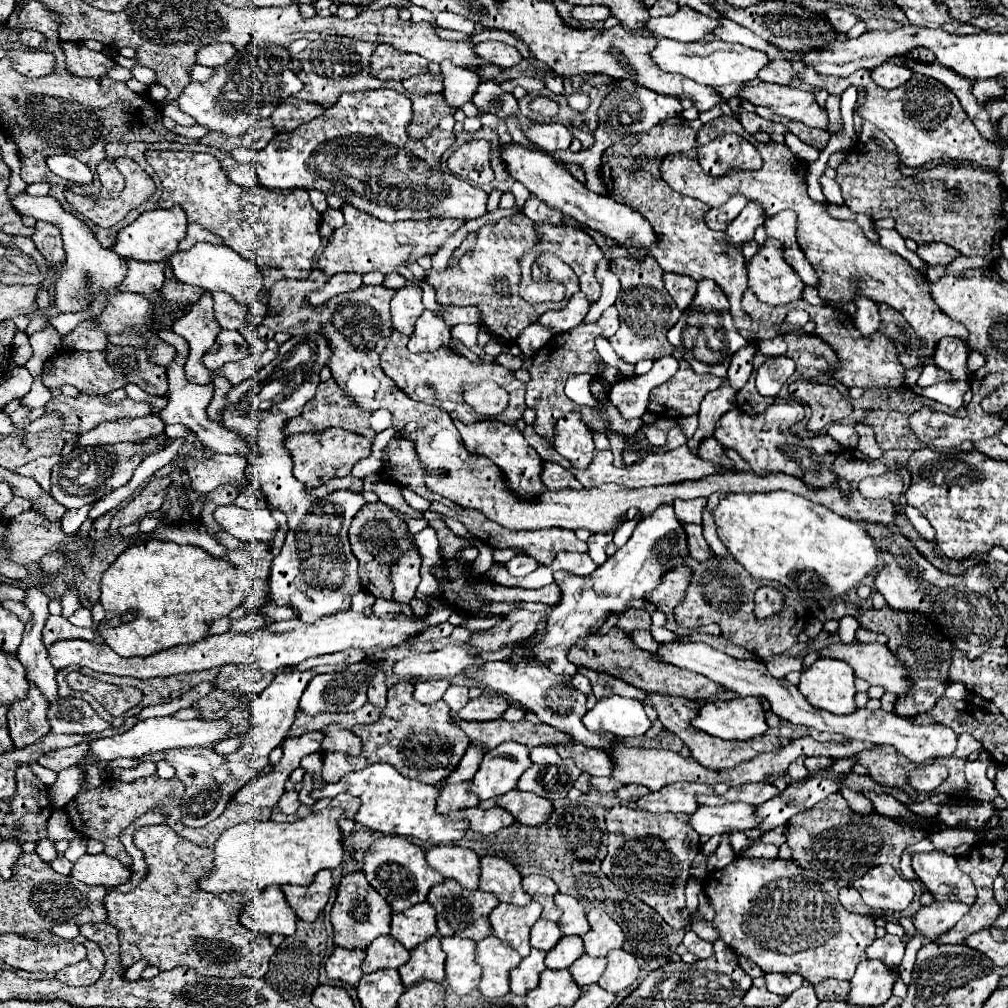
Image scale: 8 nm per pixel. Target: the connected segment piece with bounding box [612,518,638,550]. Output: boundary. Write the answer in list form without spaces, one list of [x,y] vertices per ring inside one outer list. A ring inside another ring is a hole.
[[[633,518],[625,522],[620,528],[618,528],[613,534],[613,543],[617,546],[617,550],[623,547],[627,540],[630,538],[633,530],[638,523],[637,518]]]

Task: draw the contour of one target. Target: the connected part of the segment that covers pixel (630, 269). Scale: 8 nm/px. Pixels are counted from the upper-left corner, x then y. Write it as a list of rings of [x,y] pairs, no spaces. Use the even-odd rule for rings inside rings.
[[[647,256],[643,262],[629,258],[617,258],[611,262],[611,270],[621,280],[621,292],[615,302],[621,326],[615,332],[615,336],[609,338],[609,342],[617,352],[617,356],[627,364],[637,364],[639,360],[659,360],[663,356],[675,356],[677,360],[681,360],[681,352],[667,340],[667,332],[681,316],[681,310],[675,306],[673,298],[665,292],[663,270],[659,266],[651,268],[653,264],[657,264],[657,260],[653,260],[651,256]],[[643,290],[649,292],[643,294]]]

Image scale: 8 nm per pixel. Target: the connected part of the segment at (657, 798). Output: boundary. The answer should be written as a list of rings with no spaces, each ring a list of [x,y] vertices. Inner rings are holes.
[[[671,784],[659,792],[647,794],[637,800],[637,808],[663,814],[663,812],[685,812],[693,814],[697,810],[697,794],[715,794],[707,784]]]

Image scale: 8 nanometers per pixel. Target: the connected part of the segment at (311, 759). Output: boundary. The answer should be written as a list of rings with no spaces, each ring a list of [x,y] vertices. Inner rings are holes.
[[[309,754],[301,760],[301,770],[309,776],[313,776],[313,790],[321,788],[325,782],[321,778],[321,764],[319,764],[319,754]]]

